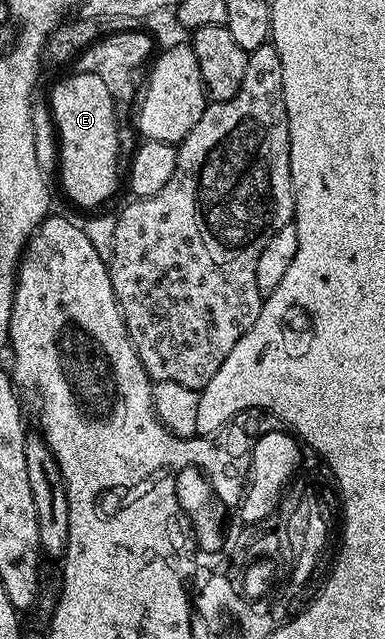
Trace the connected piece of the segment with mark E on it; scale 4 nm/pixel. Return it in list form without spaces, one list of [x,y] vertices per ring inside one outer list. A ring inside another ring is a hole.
[[[70,74],[70,78],[63,79],[53,90],[53,122],[57,125],[57,138],[61,141],[61,186],[75,205],[101,208],[117,190],[117,164],[121,152],[119,124],[115,120],[111,92],[107,92],[103,80],[94,74]]]

